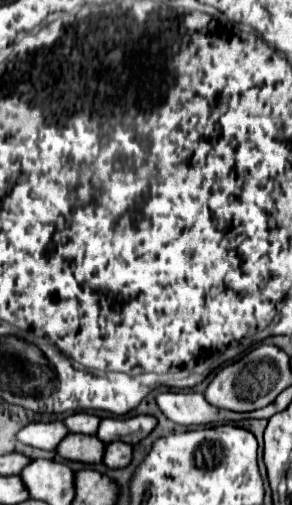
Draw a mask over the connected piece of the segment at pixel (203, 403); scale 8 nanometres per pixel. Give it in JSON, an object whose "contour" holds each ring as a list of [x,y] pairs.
{"contour":[[[164,392],[156,398],[160,410],[176,424],[182,426],[200,426],[200,424],[226,424],[238,422],[244,418],[270,418],[276,414],[276,406],[268,404],[262,410],[254,412],[228,412],[224,408],[216,408],[208,404],[204,394],[198,392]]]}

